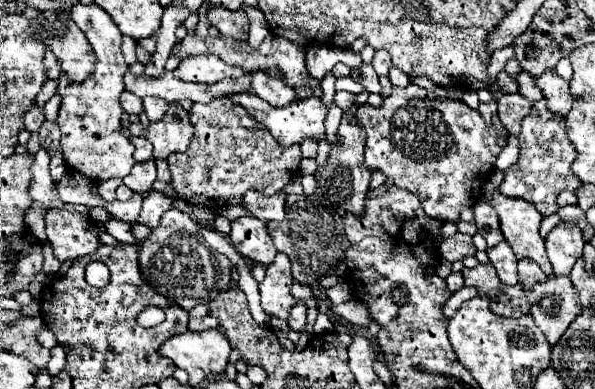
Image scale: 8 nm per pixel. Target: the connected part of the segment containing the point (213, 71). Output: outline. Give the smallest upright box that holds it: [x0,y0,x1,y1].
[176,55,244,83]

